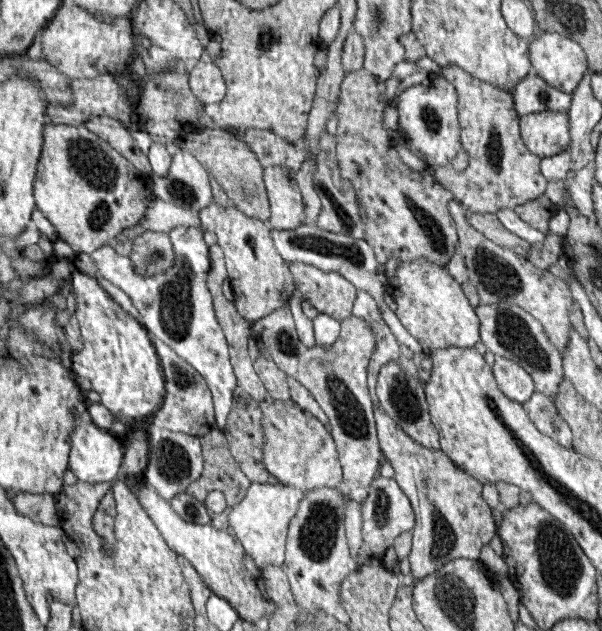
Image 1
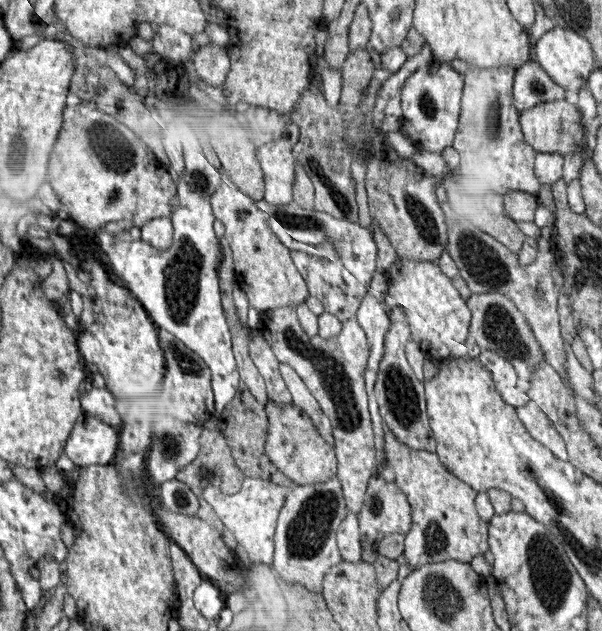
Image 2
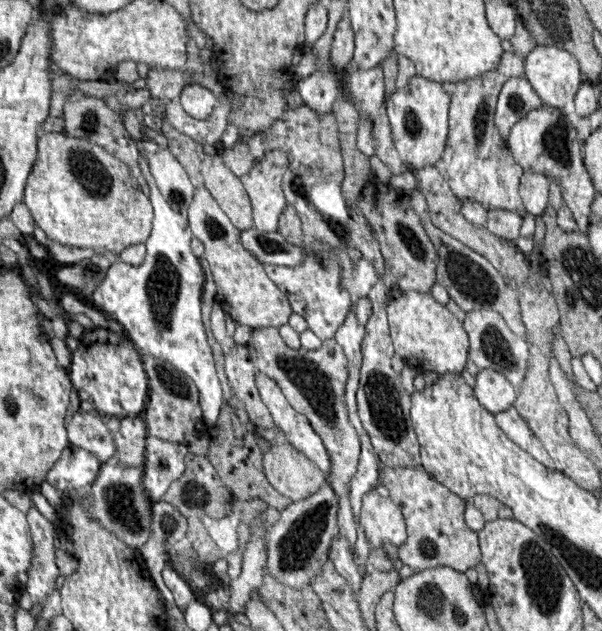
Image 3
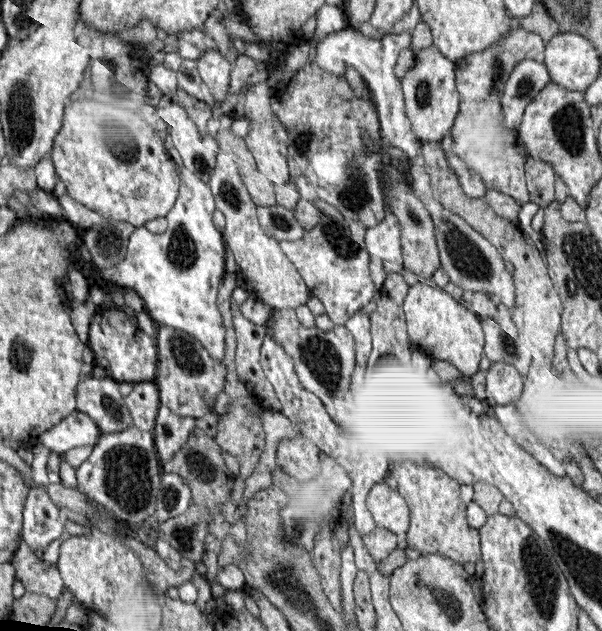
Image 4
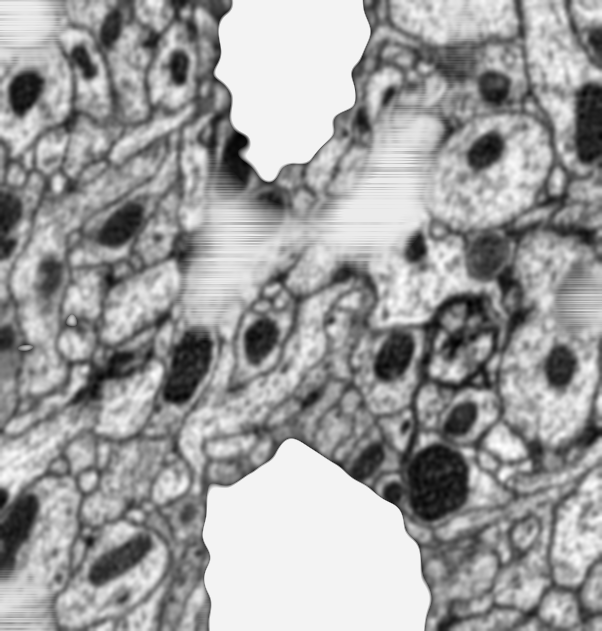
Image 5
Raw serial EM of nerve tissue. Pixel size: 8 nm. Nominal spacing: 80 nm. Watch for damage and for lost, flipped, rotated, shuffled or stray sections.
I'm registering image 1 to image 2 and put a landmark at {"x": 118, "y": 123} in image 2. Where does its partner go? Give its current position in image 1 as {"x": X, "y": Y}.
{"x": 104, "y": 140}

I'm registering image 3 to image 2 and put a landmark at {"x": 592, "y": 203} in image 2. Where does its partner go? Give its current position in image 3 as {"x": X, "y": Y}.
{"x": 583, "y": 217}

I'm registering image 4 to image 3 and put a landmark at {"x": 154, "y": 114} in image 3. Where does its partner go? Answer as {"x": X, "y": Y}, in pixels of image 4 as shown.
{"x": 168, "y": 73}

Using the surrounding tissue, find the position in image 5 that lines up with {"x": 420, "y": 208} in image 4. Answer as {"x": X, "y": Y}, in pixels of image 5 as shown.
{"x": 165, "y": 188}

